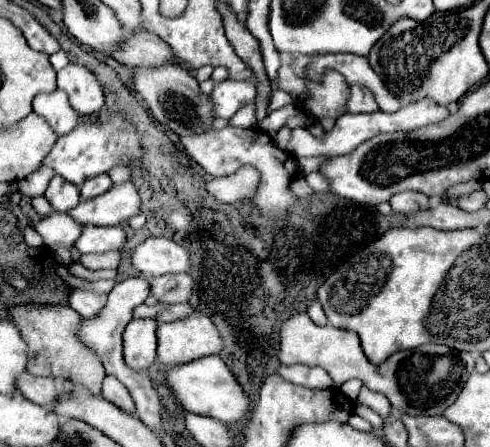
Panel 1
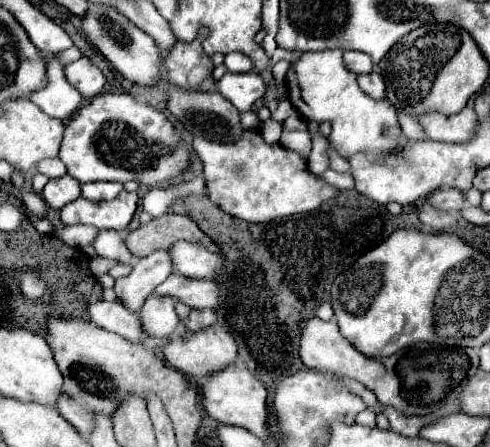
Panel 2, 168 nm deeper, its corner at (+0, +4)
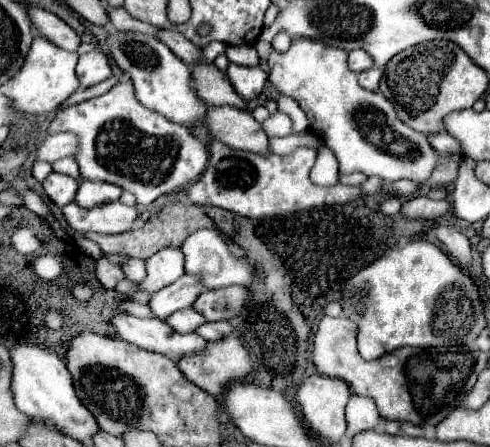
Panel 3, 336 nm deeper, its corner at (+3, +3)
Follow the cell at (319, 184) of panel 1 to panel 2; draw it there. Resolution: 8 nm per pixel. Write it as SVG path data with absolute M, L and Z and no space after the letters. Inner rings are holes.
M325 171L323 175L321 175L327 183L333 183L335 187L339 187L341 191L351 191L351 189L355 189L355 179L349 175L349 173L335 173L335 171Z

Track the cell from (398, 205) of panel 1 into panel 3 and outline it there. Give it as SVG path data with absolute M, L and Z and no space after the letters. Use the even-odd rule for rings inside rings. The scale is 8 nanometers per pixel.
M436 226L438 234L442 236L440 242L446 246L446 250L452 254L452 258L462 266L468 268L472 264L472 254L470 254L470 240L458 230L450 226Z

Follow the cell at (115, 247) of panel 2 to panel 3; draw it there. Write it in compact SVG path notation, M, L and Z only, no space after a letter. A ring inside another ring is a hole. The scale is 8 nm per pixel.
M130 258L122 262L122 272L128 280L132 282L140 282L146 276L146 268L144 268L144 260L140 258Z

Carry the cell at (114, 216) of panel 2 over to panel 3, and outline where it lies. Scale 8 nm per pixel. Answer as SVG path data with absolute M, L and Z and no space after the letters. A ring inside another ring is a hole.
M120 200L96 206L96 208L80 208L76 202L70 202L62 208L66 222L72 230L98 232L98 234L120 234L132 228L138 212L134 206L126 206Z

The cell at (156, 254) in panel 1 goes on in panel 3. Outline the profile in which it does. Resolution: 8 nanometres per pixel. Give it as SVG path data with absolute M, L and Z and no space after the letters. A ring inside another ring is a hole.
M202 228L202 230L196 230L194 234L190 234L182 244L182 252L186 256L186 264L184 264L186 274L200 276L202 284L206 288L222 288L222 286L232 286L232 284L248 286L254 278L254 268L244 258L230 256L226 238L216 228L210 228L210 230Z

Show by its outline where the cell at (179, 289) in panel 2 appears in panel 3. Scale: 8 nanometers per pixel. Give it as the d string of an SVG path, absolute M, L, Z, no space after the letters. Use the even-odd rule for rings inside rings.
M242 286L214 288L214 290L204 290L196 298L194 310L200 312L206 320L232 320L240 314L246 300L248 292Z

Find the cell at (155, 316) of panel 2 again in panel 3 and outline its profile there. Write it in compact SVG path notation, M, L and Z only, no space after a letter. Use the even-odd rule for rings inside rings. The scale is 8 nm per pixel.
M182 276L180 280L176 280L174 284L154 292L150 296L150 310L160 318L160 320L166 320L170 314L174 314L176 310L182 310L182 308L190 308L196 300L196 296L204 292L202 288L202 282L198 280L198 276Z

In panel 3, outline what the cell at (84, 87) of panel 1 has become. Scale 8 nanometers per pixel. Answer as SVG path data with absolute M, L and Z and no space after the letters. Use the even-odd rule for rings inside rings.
M92 50L88 54L82 54L76 66L76 76L82 88L90 88L92 84L104 82L106 78L112 76L108 56L102 50Z

